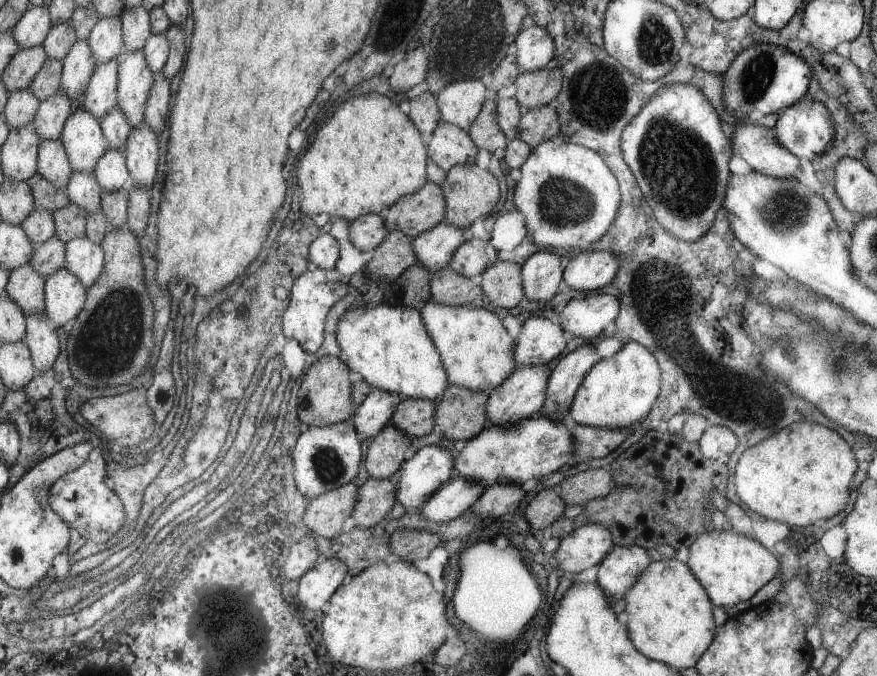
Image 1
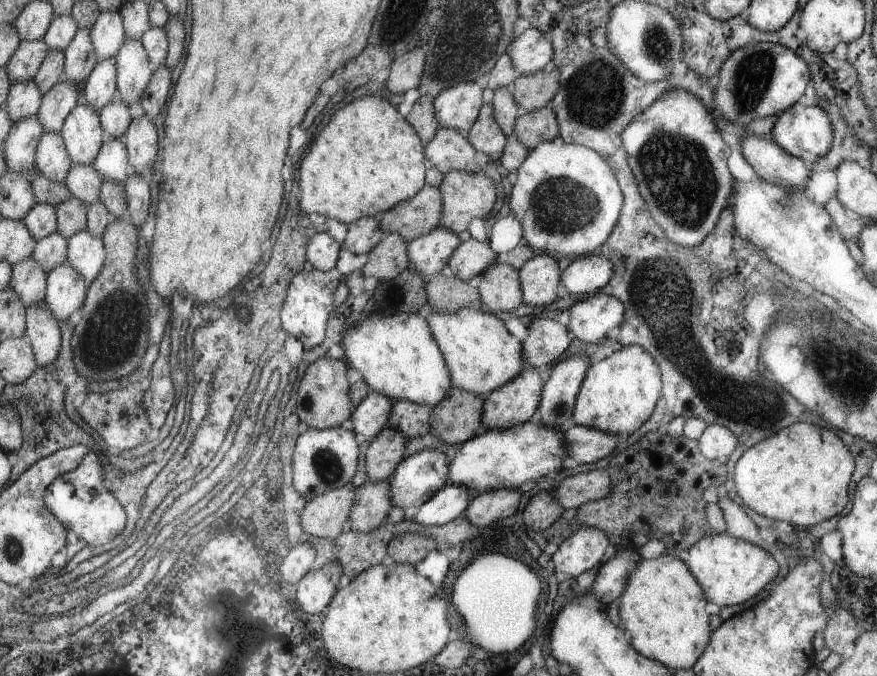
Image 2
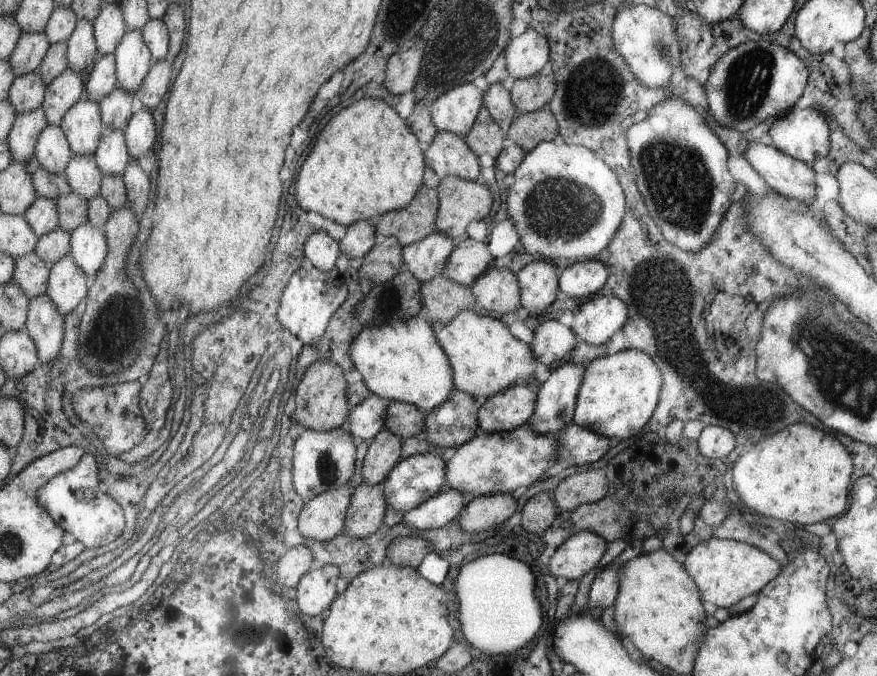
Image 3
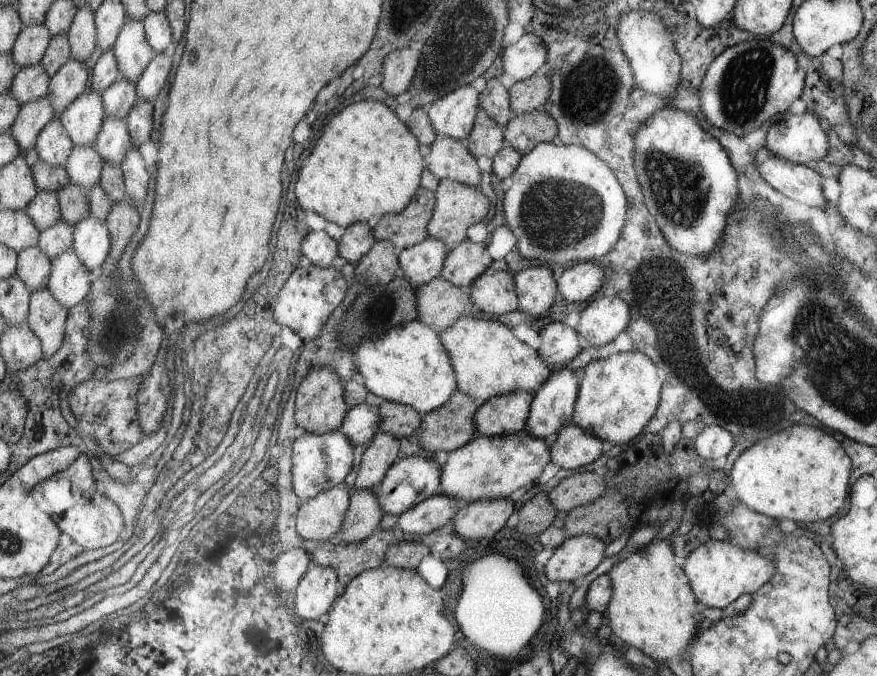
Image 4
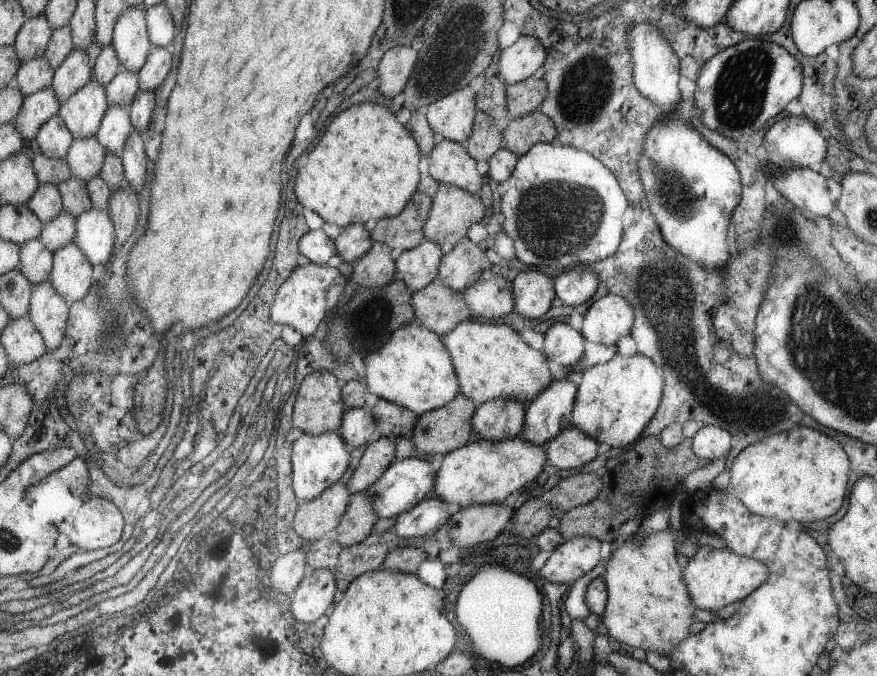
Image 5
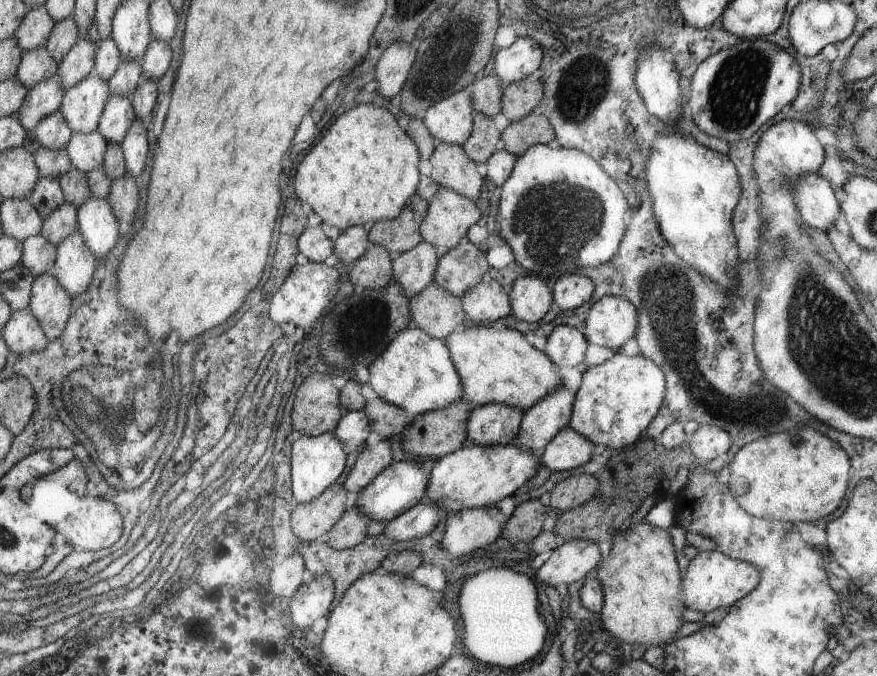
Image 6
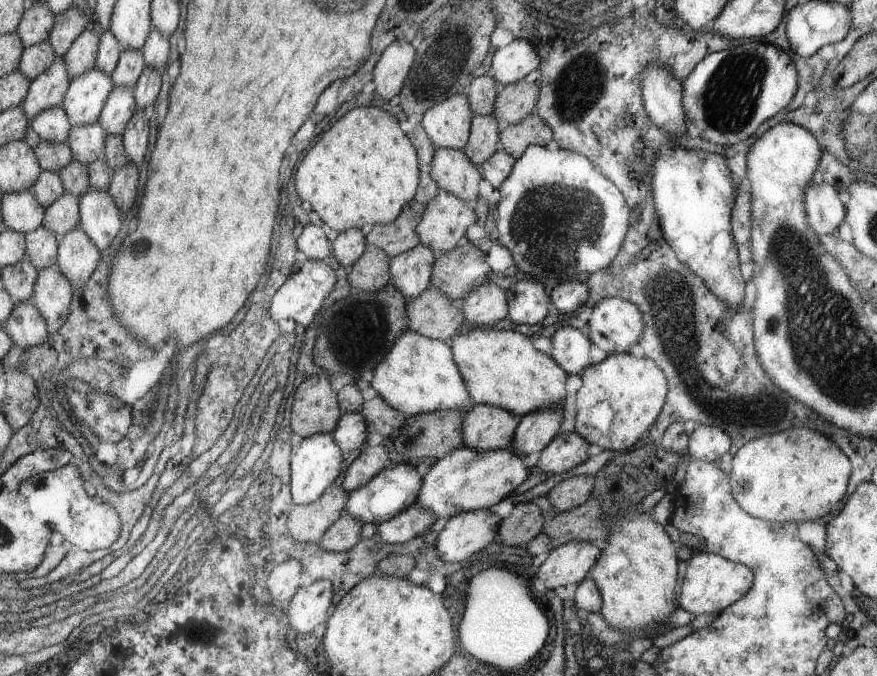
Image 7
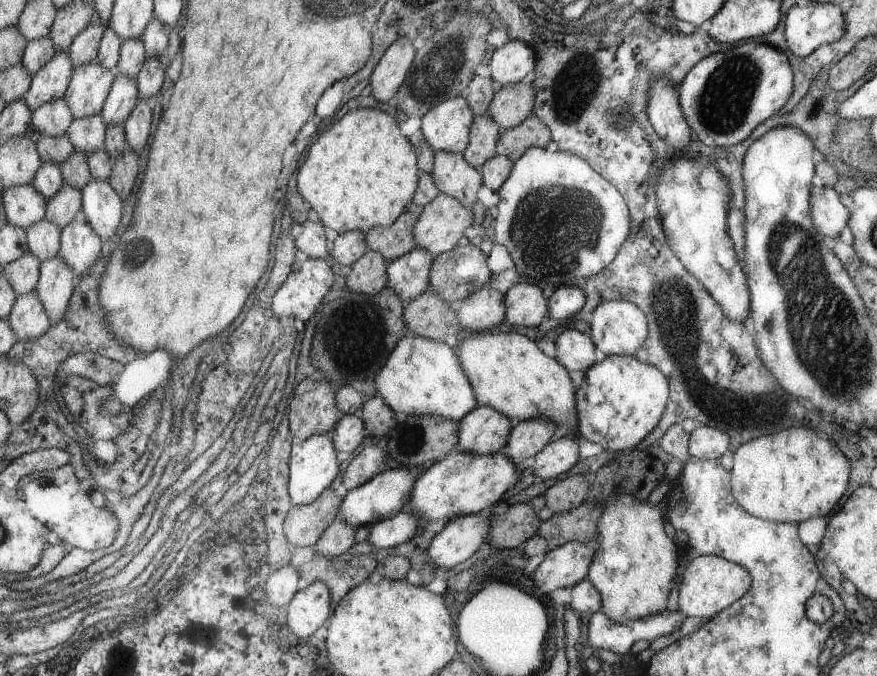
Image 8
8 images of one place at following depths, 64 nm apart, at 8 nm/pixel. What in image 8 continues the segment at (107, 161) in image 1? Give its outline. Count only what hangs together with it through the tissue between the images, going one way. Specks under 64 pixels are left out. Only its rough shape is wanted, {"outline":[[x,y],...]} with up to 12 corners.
{"outline":[[118,74],[101,111],[124,126],[138,100],[136,78]]}

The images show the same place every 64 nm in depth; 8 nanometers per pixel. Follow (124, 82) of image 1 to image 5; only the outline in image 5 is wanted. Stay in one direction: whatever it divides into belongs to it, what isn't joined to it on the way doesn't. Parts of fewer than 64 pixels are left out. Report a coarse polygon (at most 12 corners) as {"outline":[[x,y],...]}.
{"outline":[[128,7],[111,45],[121,70],[137,74],[155,49],[147,10]]}

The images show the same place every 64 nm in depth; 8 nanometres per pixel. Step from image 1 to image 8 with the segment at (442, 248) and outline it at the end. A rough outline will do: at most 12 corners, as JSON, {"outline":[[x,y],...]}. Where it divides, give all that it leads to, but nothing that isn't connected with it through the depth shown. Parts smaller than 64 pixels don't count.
{"outline":[[417,248],[388,261],[388,287],[402,302],[430,288],[433,258]]}

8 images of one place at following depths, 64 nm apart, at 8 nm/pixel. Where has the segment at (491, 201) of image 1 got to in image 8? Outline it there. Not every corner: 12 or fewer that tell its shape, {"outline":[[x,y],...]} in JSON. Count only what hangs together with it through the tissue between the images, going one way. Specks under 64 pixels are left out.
{"outline":[[439,193],[416,225],[417,248],[449,252],[474,222]]}

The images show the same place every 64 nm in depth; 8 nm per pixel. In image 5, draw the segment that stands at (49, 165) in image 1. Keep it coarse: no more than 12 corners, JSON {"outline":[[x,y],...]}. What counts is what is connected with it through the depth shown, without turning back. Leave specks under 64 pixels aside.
{"outline":[[59,115],[38,130],[38,148],[66,159],[73,134]]}

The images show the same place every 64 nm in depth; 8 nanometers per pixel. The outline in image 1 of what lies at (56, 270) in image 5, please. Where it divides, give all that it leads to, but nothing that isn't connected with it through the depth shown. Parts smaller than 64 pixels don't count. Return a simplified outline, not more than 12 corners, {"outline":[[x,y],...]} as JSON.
{"outline":[[68,268],[45,282],[45,314],[61,330],[88,288]]}

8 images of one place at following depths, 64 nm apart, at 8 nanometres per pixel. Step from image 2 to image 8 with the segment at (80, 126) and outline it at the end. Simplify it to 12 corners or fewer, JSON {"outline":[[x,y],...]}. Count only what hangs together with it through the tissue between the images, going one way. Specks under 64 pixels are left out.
{"outline":[[78,66],[64,97],[74,119],[101,113],[115,69]]}

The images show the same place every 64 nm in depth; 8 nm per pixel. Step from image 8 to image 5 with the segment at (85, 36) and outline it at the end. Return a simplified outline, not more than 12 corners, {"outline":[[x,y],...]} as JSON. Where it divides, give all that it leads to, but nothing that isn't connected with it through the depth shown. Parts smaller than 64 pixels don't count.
{"outline":[[73,48],[51,83],[58,102],[91,82],[86,50]]}

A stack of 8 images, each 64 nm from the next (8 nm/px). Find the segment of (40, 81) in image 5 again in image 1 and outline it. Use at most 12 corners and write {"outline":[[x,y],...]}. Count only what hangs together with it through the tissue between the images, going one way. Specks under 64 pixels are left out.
{"outline":[[33,91],[12,92],[5,118],[12,130],[31,125],[41,108]]}

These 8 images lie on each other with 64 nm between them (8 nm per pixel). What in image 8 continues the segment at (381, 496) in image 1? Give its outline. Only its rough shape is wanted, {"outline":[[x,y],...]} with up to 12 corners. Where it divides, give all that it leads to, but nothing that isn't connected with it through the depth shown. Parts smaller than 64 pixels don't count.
{"outline":[[337,520],[314,552],[336,558],[356,543],[355,529]]}

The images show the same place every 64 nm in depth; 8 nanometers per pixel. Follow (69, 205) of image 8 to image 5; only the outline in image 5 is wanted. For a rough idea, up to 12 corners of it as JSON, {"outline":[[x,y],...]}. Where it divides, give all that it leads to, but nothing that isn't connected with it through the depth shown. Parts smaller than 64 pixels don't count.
{"outline":[[63,209],[39,240],[56,253],[74,241],[76,218]]}

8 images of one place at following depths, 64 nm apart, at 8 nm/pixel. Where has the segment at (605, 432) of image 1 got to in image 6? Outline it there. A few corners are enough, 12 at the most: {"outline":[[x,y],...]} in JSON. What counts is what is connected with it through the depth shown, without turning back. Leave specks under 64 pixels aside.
{"outline":[[564,427],[540,452],[553,472],[577,470],[596,445]]}

